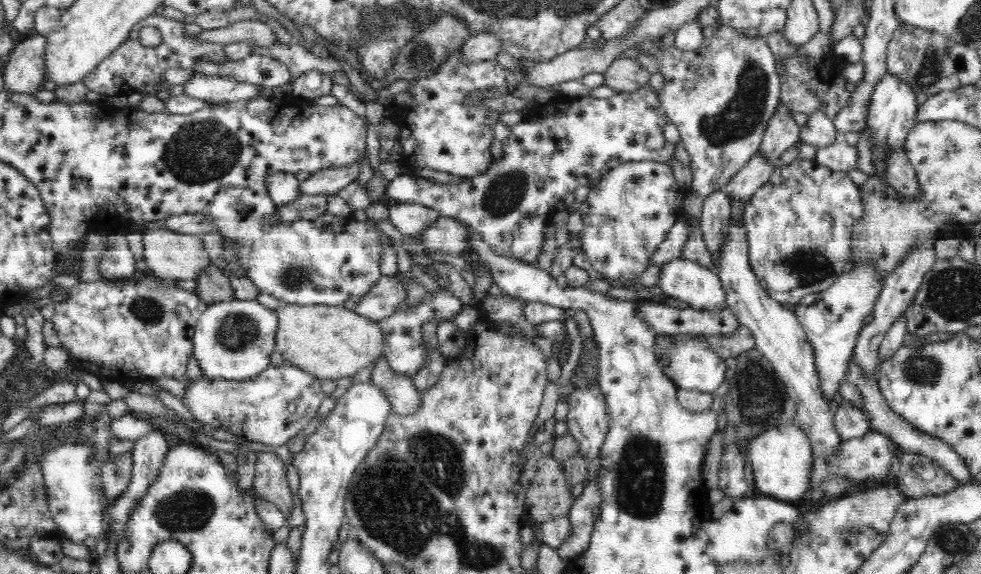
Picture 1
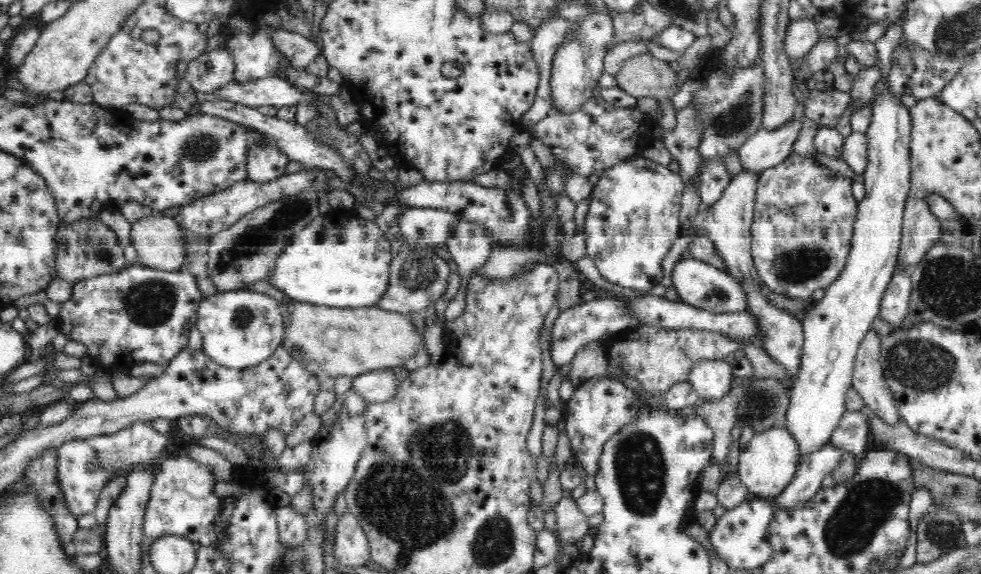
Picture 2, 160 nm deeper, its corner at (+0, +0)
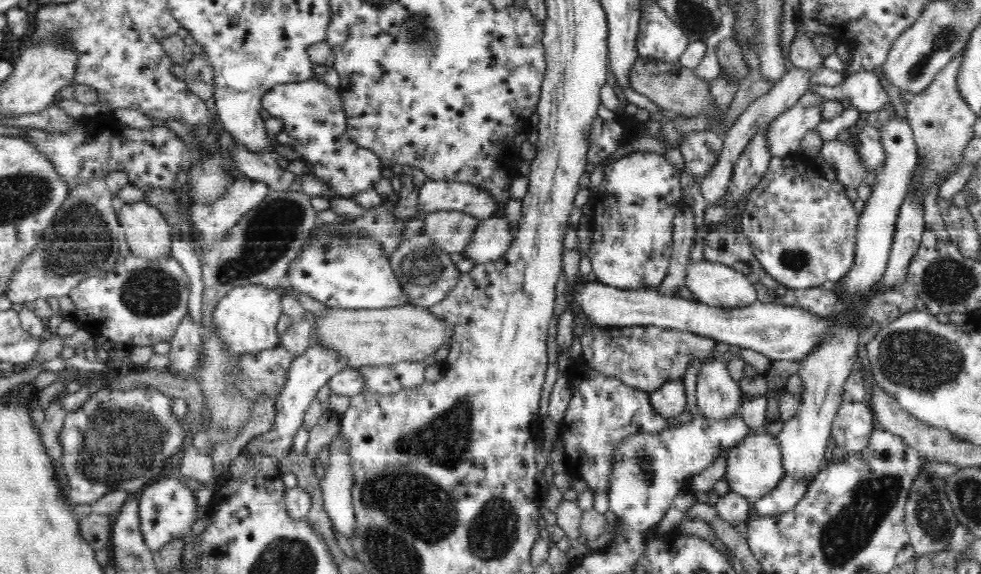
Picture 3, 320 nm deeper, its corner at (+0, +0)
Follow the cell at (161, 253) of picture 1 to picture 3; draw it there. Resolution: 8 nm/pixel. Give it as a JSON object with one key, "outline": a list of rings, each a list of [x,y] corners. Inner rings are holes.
{"outline":[[[134,202],[123,204],[117,217],[134,255],[153,261],[171,256],[173,229],[160,210],[147,202]]]}

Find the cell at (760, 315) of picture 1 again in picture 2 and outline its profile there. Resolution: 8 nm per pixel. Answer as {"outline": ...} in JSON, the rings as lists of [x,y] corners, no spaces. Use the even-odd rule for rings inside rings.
{"outline":[[[746,169],[740,170],[728,184],[718,202],[714,203],[706,212],[698,213],[690,228],[684,228],[682,234],[705,236],[713,242],[718,256],[724,261],[724,270],[740,288],[744,289],[745,312],[752,314],[756,325],[760,326],[757,345],[764,349],[772,359],[780,363],[788,371],[791,384],[797,379],[800,359],[803,354],[803,324],[800,317],[790,314],[785,309],[772,306],[764,295],[766,287],[759,277],[751,255],[751,224],[759,176]]]}

